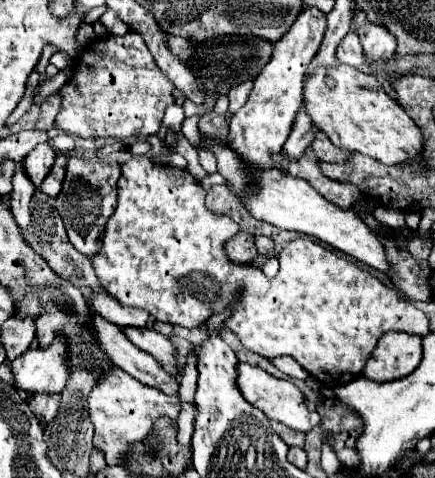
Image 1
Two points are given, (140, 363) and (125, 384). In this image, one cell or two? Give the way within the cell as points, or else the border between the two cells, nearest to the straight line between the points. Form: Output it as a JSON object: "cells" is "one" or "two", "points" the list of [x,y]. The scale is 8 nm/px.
{"cells":"two","points":[[113,368],[122,369],[122,371],[132,375],[134,379],[144,383],[144,385],[161,389],[166,395],[178,396]]}

